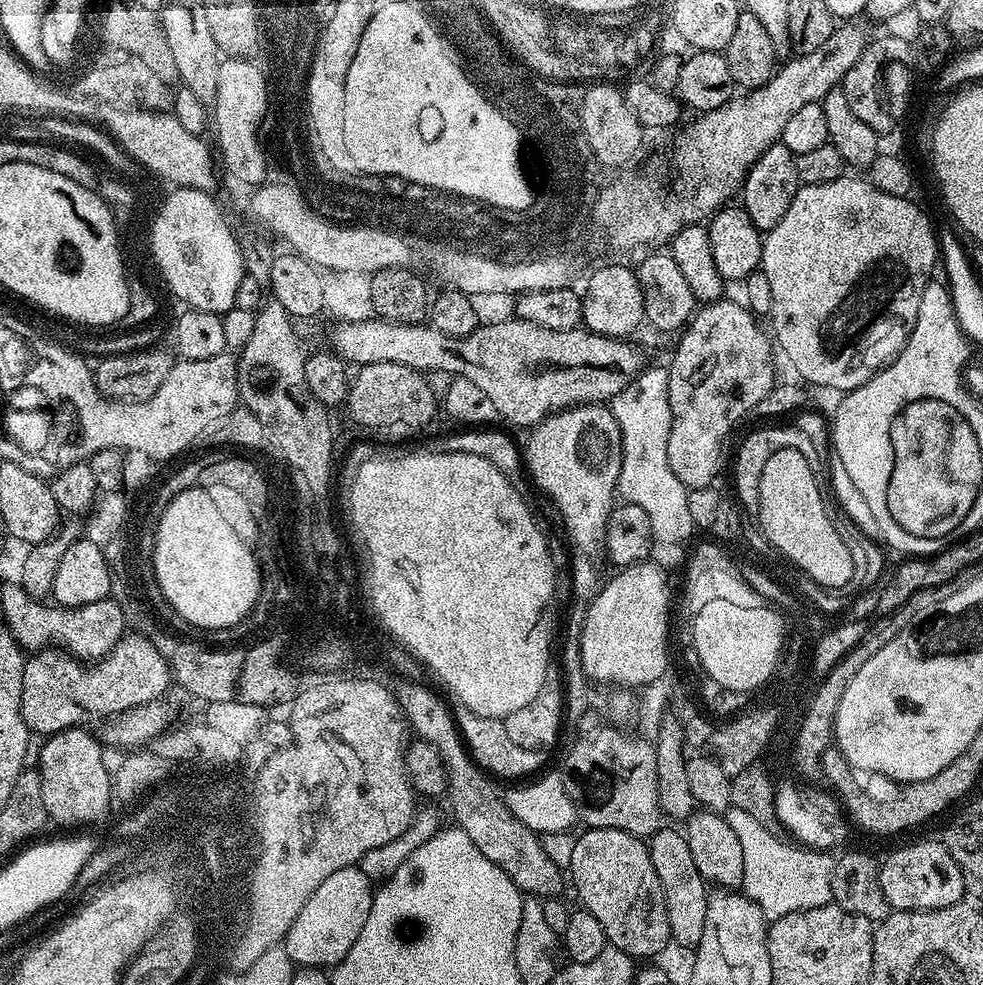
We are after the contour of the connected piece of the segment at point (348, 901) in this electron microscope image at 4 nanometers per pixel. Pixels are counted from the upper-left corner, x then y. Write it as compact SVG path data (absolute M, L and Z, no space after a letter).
M358 867L334 870L316 890L306 898L306 906L294 918L282 945L293 965L301 968L322 968L336 965L346 956L356 935L364 925L370 903L370 881Z

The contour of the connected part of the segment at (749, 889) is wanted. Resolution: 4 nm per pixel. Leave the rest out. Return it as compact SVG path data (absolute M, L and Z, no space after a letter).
M729 807L723 818L738 836L738 846L742 846L743 895L751 898L763 910L765 917L785 916L831 901L833 857L827 851L797 846L795 843L786 844L790 842L773 835L763 823L759 824L756 816L740 812L737 808Z

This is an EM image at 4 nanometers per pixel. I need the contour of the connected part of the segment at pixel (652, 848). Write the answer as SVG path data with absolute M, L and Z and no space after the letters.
M657 827L647 837L650 862L654 866L654 874L660 879L660 895L664 902L664 910L668 919L668 930L673 937L695 937L704 923L706 910L706 881L698 874L698 866L690 854L690 846L686 846L683 831L672 828Z

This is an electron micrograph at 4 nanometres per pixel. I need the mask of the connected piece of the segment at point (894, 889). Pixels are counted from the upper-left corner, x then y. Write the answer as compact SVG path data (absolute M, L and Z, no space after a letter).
M924 840L921 844L908 844L892 852L878 864L882 894L896 910L919 910L921 908L945 908L965 899L966 885L954 858L943 843Z

